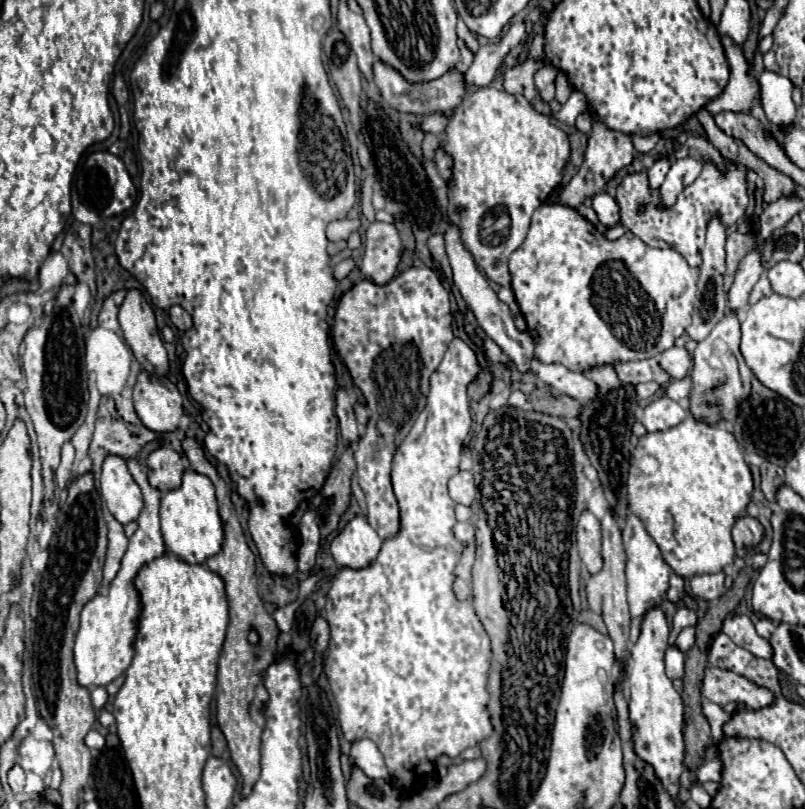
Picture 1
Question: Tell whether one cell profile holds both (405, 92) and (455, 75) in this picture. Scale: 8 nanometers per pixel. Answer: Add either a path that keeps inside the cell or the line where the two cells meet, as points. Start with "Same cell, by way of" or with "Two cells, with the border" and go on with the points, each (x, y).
Same cell, by way of (419, 89)

